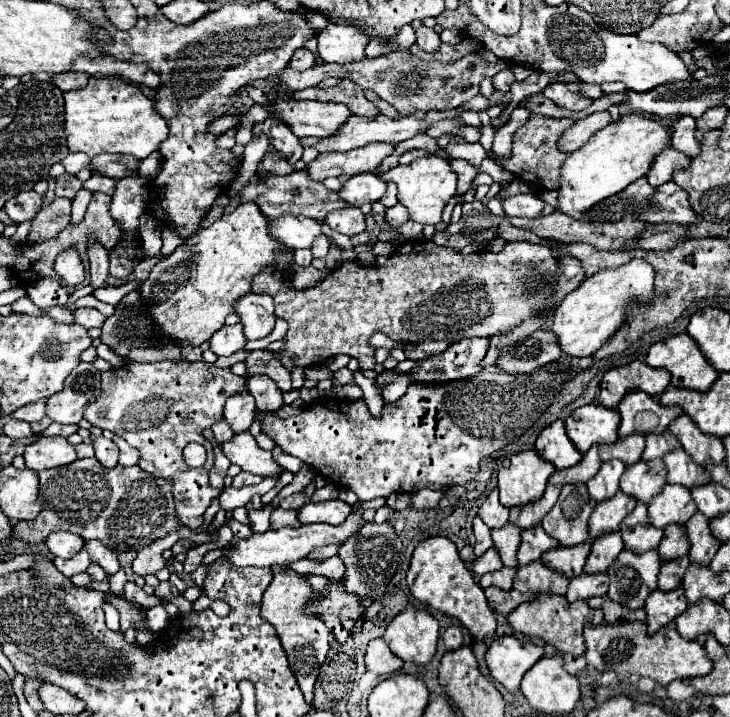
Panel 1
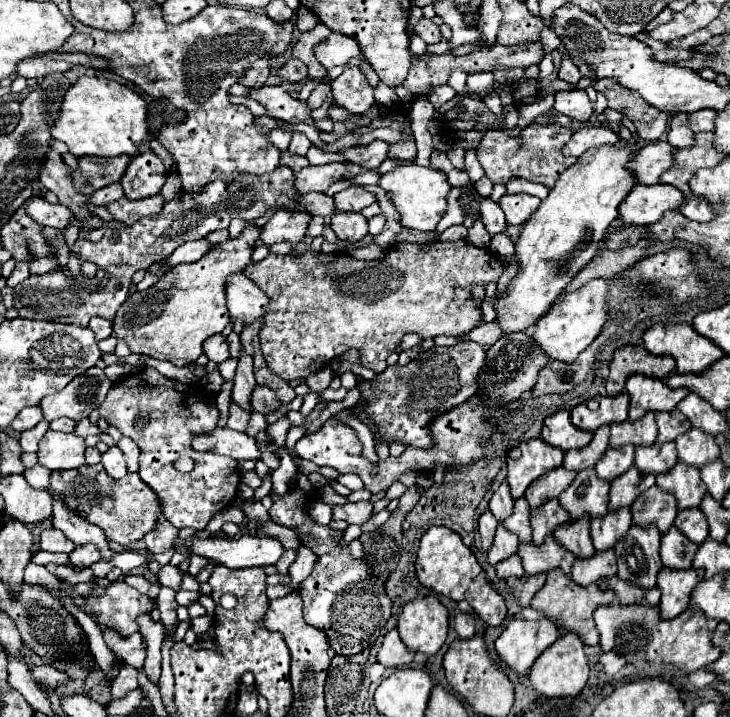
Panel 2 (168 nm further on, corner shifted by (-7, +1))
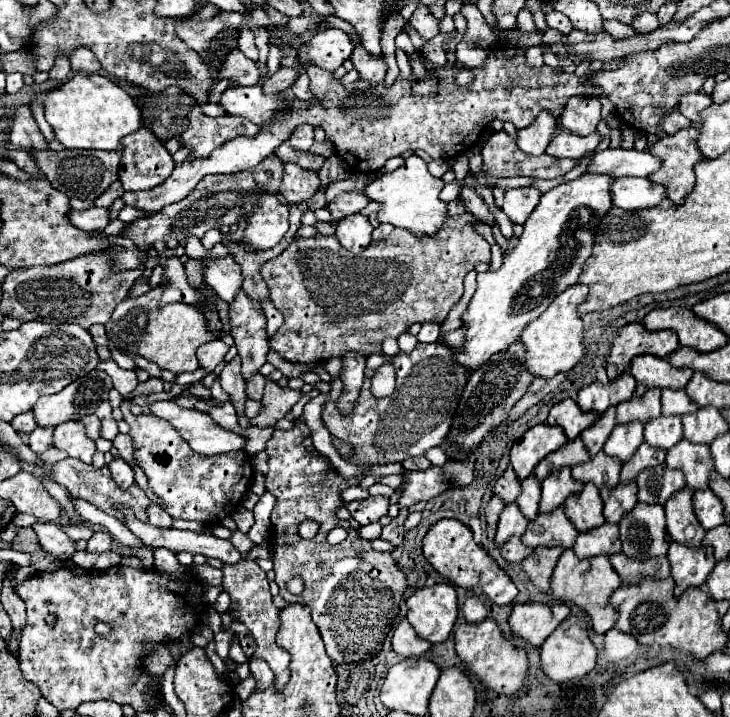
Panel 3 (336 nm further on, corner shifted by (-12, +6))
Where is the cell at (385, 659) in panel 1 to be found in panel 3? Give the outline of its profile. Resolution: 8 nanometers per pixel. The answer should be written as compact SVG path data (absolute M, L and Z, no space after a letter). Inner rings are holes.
M406 619L400 621L400 625L394 631L392 637L392 649L400 659L408 659L408 657L420 657L424 651L428 651L430 643L420 639L414 629L408 625Z

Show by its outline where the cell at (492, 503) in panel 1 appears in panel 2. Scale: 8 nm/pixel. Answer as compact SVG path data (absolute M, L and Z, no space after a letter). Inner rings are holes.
M503 480L501 486L495 490L495 494L493 494L491 500L489 500L489 510L493 512L493 516L495 516L499 522L503 522L503 520L511 514L513 502L515 502L515 500L513 500L511 494L509 494L507 480Z

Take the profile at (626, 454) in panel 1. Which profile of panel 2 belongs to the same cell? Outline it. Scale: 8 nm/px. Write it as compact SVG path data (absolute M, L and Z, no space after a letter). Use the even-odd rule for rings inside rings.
M647 412L643 418L637 420L625 420L619 424L611 424L611 438L609 446L619 448L627 442L631 444L653 444L657 438L657 426L655 426L655 414Z

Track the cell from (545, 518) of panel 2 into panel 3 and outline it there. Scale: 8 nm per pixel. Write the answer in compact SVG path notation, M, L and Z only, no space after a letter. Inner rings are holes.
M560 469L556 473L552 473L548 479L544 479L542 483L542 499L540 499L540 511L542 513L552 513L554 509L558 509L560 505L564 505L564 501L570 495L578 495L582 491L580 483L576 483L570 477L570 469Z

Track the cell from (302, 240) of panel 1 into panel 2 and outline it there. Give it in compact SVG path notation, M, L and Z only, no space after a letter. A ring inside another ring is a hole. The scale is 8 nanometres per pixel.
M279 210L275 216L263 226L259 240L267 246L273 246L277 242L301 242L307 232L311 216L307 212L285 212Z

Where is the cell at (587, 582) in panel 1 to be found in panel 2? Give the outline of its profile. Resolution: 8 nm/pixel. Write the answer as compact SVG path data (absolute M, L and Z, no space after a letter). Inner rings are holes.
M613 550L595 552L591 558L575 558L573 568L571 568L573 580L581 586L599 582L601 578L609 578L615 574L617 574L617 564L615 564Z

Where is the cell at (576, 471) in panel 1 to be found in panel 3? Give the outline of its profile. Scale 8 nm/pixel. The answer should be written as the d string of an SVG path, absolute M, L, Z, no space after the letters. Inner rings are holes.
M610 407L608 413L604 413L598 419L598 423L594 423L590 429L584 429L584 433L580 433L580 439L586 445L590 457L594 457L602 449L614 427L616 427L616 407Z

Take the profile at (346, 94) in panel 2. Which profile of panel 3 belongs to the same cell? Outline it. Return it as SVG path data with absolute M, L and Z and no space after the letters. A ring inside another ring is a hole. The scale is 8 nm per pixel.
M364 47L354 49L350 61L354 63L354 69L358 71L358 81L368 81L368 83L380 83L386 73L386 63L384 59L372 57Z

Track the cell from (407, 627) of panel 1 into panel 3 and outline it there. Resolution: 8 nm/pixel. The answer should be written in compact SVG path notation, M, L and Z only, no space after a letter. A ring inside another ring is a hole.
M448 583L418 589L406 599L408 623L414 627L418 637L430 643L442 643L448 639L456 615L456 591Z

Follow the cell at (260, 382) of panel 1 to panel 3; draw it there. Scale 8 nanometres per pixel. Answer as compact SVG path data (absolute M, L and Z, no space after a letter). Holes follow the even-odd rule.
M260 373L252 375L246 381L246 393L248 393L248 397L254 399L254 401L260 401L260 397L264 395L264 383L266 383L266 377L264 375L260 375Z

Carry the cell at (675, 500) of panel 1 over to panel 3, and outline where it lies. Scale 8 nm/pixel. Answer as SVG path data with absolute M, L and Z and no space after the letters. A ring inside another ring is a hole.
M686 439L666 453L666 467L680 469L686 477L688 489L692 491L708 489L710 473L714 469L708 445L692 445Z

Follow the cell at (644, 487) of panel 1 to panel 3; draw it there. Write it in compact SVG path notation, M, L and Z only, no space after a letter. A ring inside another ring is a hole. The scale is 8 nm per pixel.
M658 417L644 425L644 441L654 449L672 449L682 439L680 417Z

